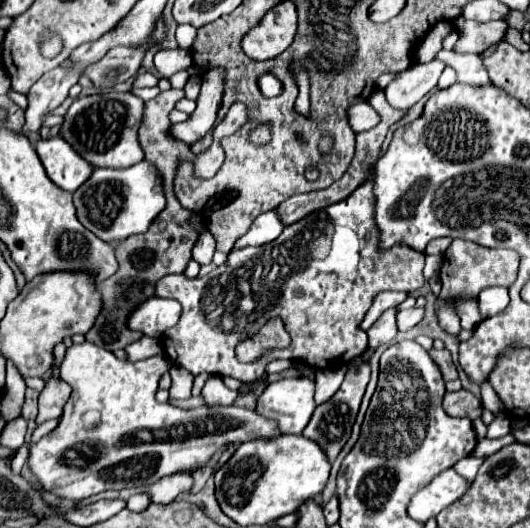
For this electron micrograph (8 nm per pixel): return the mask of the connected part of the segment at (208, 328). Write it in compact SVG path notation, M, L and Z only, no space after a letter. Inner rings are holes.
M370 177L364 185L360 185L348 199L330 205L322 211L314 211L306 219L288 225L276 241L270 241L260 247L242 247L230 251L224 265L216 267L204 277L188 279L186 275L164 275L158 279L154 293L158 297L168 297L182 301L182 317L178 325L166 331L172 347L170 359L172 363L188 369L198 375L202 371L214 375L228 375L242 383L254 383L262 379L266 373L266 365L274 359L296 359L316 369L328 369L332 365L348 365L352 357L362 355L368 349L366 331L358 325L370 309L374 297L382 291L418 291L426 279L422 275L424 253L418 253L410 247L392 247L390 251L378 249L378 229L374 227L374 195L372 195L374 177ZM280 317L288 335L292 337L292 345L280 355L264 355L256 363L240 363L234 359L234 349L240 341L250 339L258 333L258 329L270 319Z

